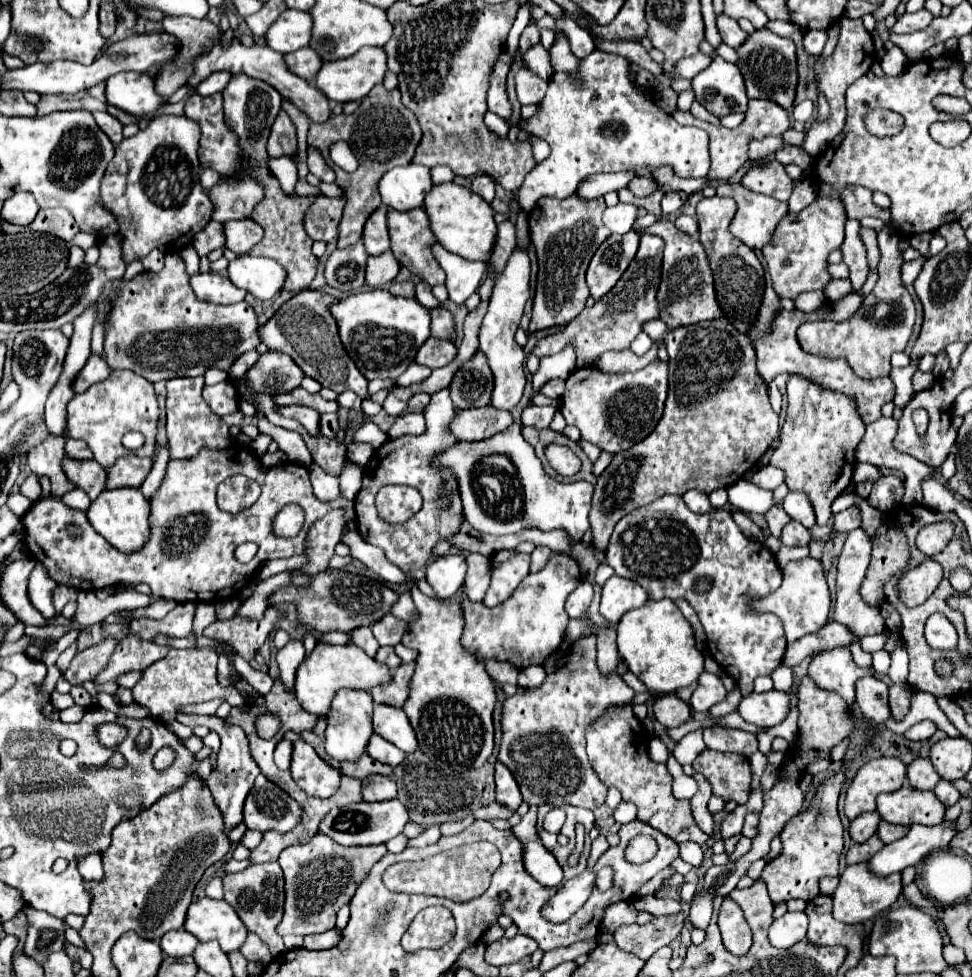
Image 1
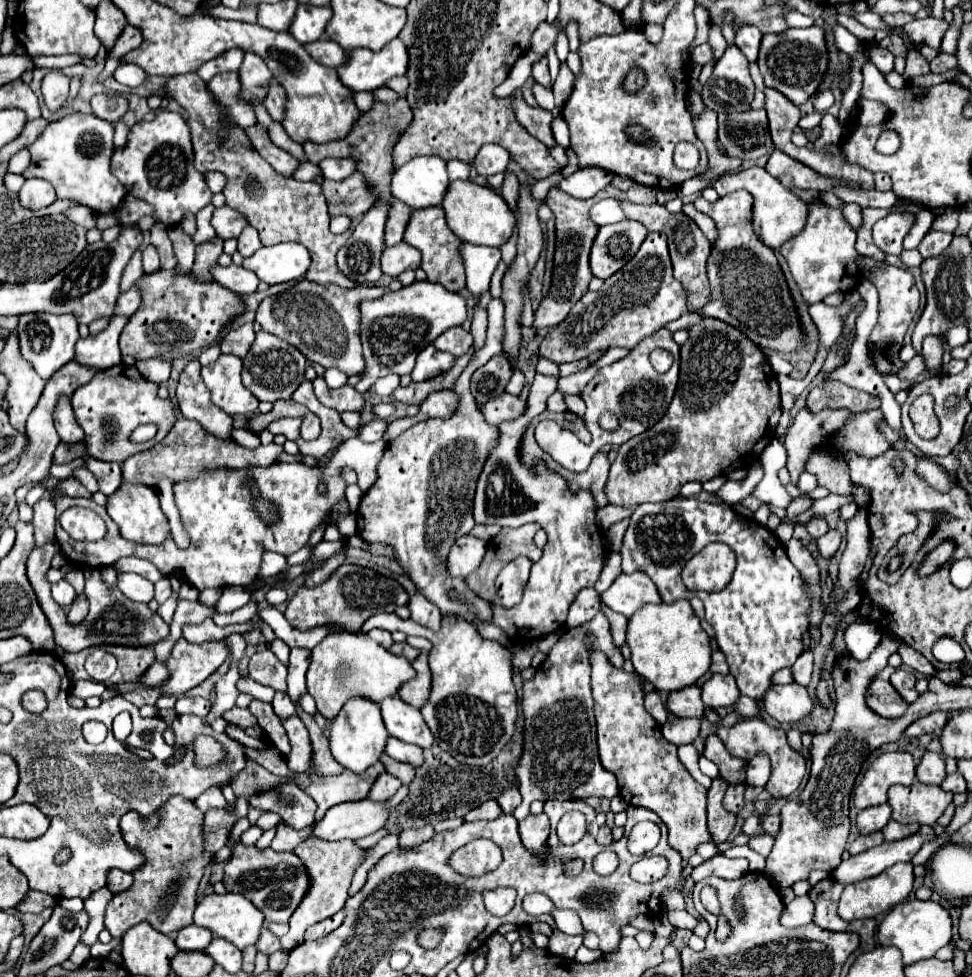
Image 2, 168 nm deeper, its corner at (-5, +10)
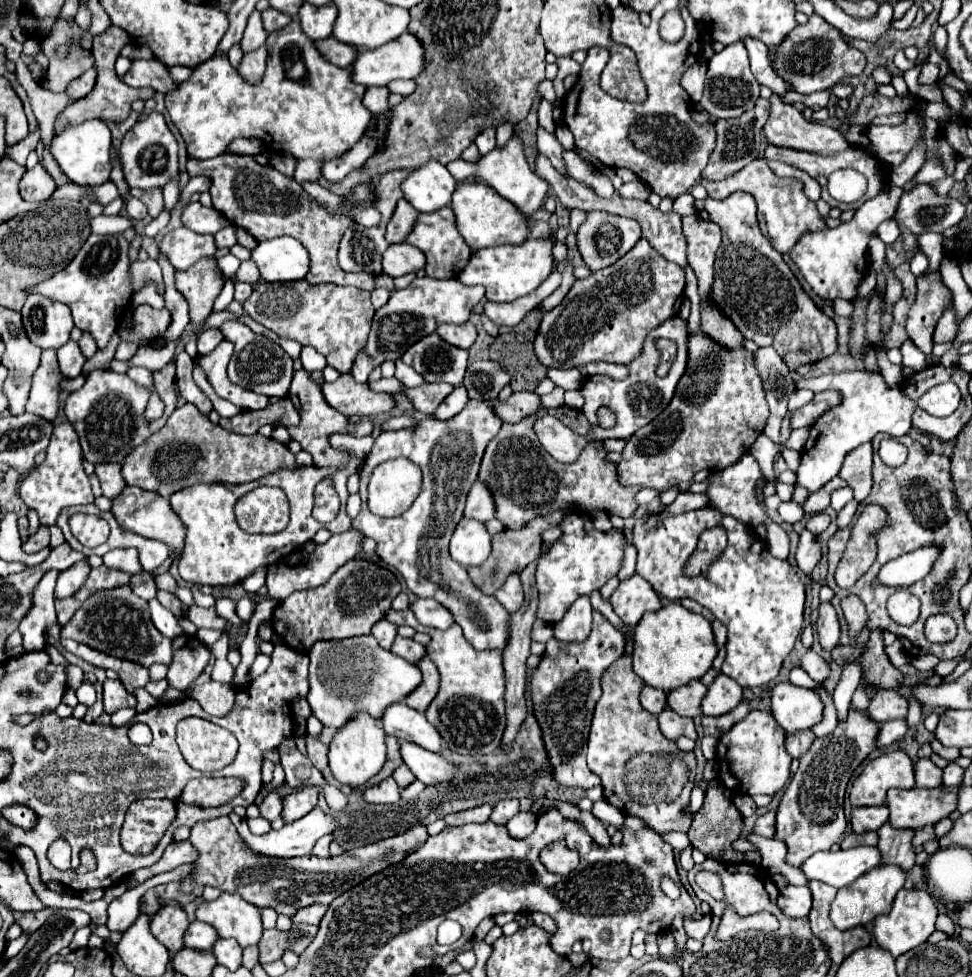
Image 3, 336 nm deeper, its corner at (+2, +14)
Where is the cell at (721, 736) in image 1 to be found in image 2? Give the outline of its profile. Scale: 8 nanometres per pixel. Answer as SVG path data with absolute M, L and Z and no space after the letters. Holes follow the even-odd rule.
M744 719L744 721L736 723L734 727L718 727L716 735L722 739L724 747L734 757L740 757L744 761L750 761L758 753L766 753L770 757L772 773L770 773L770 779L768 779L764 789L770 793L772 799L790 797L798 789L800 781L806 774L806 763L804 763L804 759L802 759L802 755L798 751L790 749L790 745L786 741L786 731L784 729L772 727L772 725L764 723L762 719Z

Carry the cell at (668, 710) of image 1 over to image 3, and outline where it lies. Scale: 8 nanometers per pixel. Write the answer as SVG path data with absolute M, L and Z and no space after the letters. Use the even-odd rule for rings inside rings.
M691 681L689 685L677 687L667 695L669 707L685 717L701 715L701 699L707 693L707 687L701 681Z

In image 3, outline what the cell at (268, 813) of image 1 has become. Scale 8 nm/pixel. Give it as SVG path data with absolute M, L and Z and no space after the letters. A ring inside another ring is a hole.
M305 787L299 789L297 793L289 793L283 795L283 811L281 811L281 819L285 823L297 821L299 817L307 815L311 809L317 807L317 791L313 787Z

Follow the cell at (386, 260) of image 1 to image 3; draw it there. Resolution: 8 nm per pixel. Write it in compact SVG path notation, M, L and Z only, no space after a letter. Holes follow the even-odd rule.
M395 243L389 245L383 253L383 273L391 277L401 277L411 271L419 271L425 267L425 255L409 245L409 243Z

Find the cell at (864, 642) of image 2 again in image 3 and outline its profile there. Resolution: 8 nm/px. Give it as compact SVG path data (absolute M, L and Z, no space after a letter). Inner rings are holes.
M857 661L845 663L843 669L841 669L841 677L837 681L835 693L833 693L839 721L845 719L845 715L849 711L849 705L851 705L851 695L859 687L859 681L861 681L861 665L857 665Z

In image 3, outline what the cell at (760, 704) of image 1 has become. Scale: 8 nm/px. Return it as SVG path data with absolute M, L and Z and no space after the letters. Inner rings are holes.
M783 681L771 689L771 713L787 733L795 733L821 721L823 703L813 689Z

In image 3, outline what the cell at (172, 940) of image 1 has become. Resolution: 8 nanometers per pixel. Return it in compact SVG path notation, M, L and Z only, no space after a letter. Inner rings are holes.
M199 921L189 923L185 937L183 937L185 947L191 947L191 949L211 949L217 939L219 939L217 931L211 925L199 923Z

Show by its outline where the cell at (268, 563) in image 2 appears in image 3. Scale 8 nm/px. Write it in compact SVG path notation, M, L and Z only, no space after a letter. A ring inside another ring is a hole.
M263 565L263 567L259 567L253 575L249 575L241 585L243 585L243 589L245 589L247 593L255 593L257 589L261 589L261 587L265 585L265 577L267 577L267 567Z

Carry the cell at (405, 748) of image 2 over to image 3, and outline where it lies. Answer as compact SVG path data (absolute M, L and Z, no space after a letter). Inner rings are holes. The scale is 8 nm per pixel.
M399 741L403 763L411 769L411 773L425 785L433 785L439 781L447 781L455 775L457 767L451 765L437 753L421 749L409 741Z

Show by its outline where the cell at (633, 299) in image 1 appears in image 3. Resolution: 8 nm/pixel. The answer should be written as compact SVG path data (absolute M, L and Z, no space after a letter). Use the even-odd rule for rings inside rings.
M641 239L617 263L597 273L591 273L589 279L577 279L571 291L565 295L563 303L543 315L535 337L535 355L545 367L557 367L557 369L571 369L579 363L589 361L627 365L633 357L641 353L645 335L665 319L675 317L679 313L683 299L685 299L685 271L677 263L665 261L665 257L661 257L661 253L657 253L649 245L649 241Z

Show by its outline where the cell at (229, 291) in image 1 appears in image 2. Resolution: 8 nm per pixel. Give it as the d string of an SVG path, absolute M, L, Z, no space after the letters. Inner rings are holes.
M218 265L214 269L214 273L216 273L216 281L222 287L226 287L226 289L238 293L238 295L254 293L258 283L260 283L260 279L256 277L254 271L244 269L244 267L236 267L236 265L230 265L230 267L220 267Z

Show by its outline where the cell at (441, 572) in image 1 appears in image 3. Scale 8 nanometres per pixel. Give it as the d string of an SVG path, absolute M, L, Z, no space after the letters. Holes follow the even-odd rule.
M463 517L451 537L449 553L463 567L481 565L491 553L491 535L481 521Z

